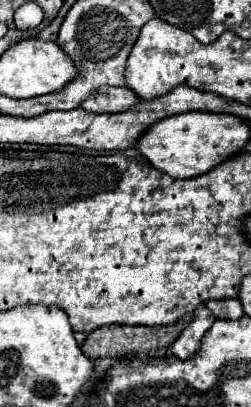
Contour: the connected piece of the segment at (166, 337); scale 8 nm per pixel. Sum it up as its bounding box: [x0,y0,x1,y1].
[81,315,193,359]

